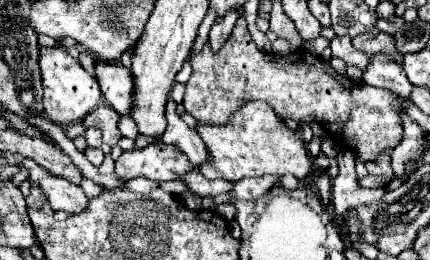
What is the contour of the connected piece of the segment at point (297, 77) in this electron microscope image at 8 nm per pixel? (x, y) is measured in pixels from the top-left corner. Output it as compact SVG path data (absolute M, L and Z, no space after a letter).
M243 16L217 52L205 44L203 50L191 52L189 64L193 74L187 82L183 106L199 122L223 122L239 104L263 100L279 118L321 124L339 146L353 148L361 162L373 162L381 152L393 150L403 140L403 96L365 82L353 82L347 74L335 72L329 62L303 48L291 56L263 52L251 40Z

